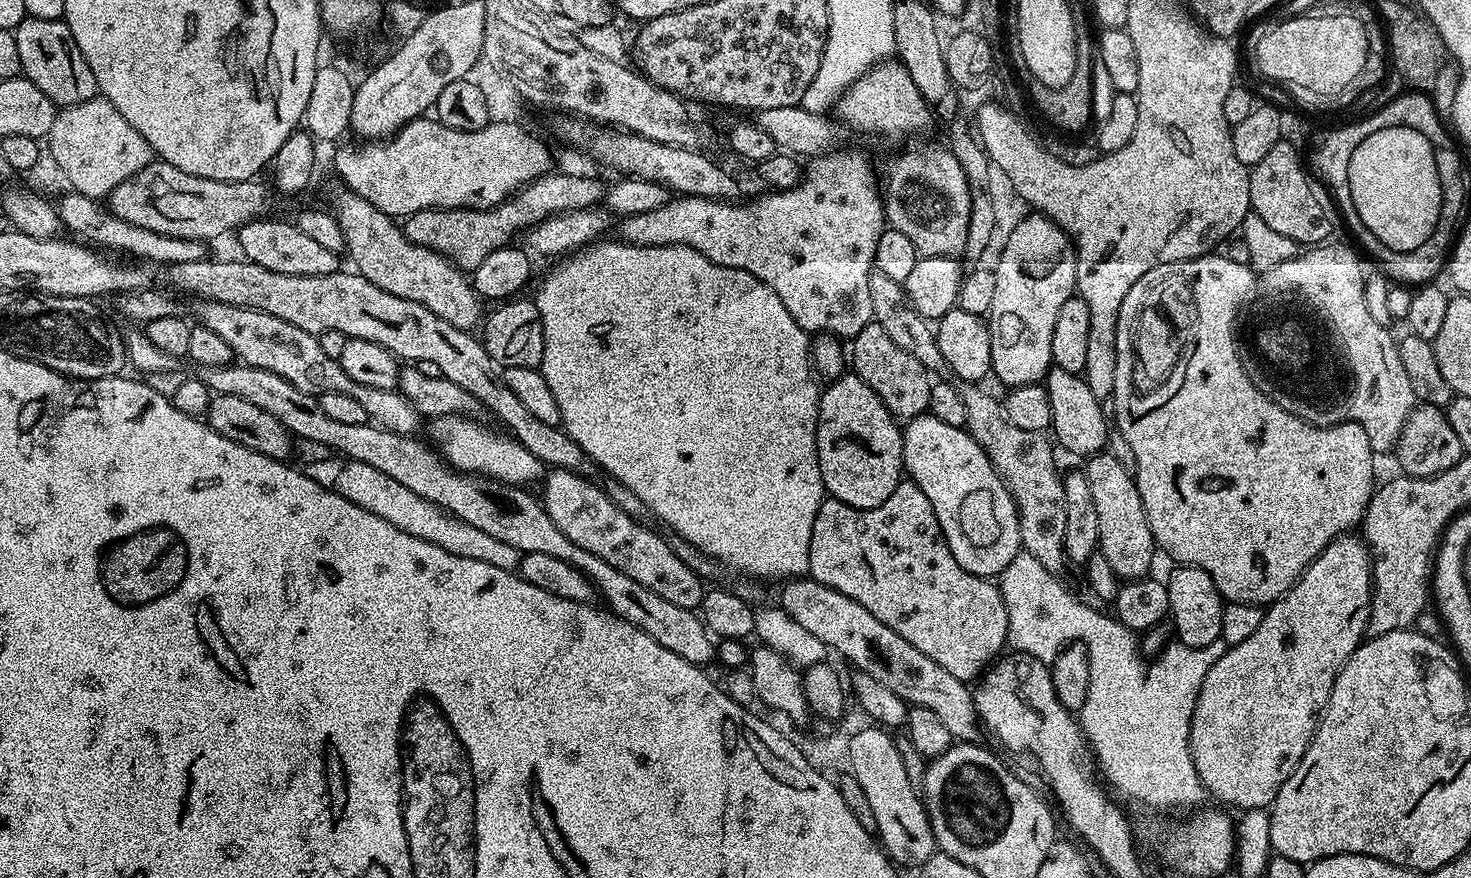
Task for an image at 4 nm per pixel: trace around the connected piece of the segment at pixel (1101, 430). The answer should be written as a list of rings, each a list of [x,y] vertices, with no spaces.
[[[1053,367],[1046,377],[1046,387],[1050,394],[1050,406],[1052,410],[1052,426],[1051,435],[1054,437],[1055,443],[1065,448],[1068,452],[1073,452],[1076,456],[1087,458],[1094,456],[1098,452],[1105,451],[1108,440],[1108,424],[1110,428],[1110,420],[1104,417],[1104,408],[1101,397],[1094,394],[1094,390],[1090,390],[1090,386],[1085,382],[1083,375],[1071,372],[1070,370],[1062,370]]]

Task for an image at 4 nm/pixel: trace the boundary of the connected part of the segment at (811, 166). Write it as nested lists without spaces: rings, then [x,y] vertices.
[[[832,151],[811,157],[803,165],[799,182],[792,188],[769,191],[769,196],[760,196],[749,204],[677,195],[658,206],[658,210],[623,217],[618,224],[619,239],[625,244],[647,248],[666,244],[690,246],[718,266],[746,270],[758,282],[766,282],[782,298],[782,306],[790,310],[790,318],[804,332],[837,338],[857,336],[862,326],[874,320],[868,283],[874,271],[878,238],[882,238],[886,227],[884,201],[872,164],[862,153]]]

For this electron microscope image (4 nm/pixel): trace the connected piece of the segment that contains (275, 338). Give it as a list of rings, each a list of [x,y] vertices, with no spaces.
[[[205,300],[200,306],[203,327],[219,334],[226,346],[230,346],[237,361],[270,370],[286,378],[286,382],[294,382],[298,390],[317,398],[335,392],[350,394],[350,398],[358,398],[358,402],[362,402],[369,421],[391,432],[411,436],[422,423],[420,411],[400,391],[396,388],[362,386],[362,382],[354,382],[354,378],[342,370],[340,361],[325,354],[319,339],[306,330],[298,330],[298,326],[290,326],[290,322],[282,322],[282,318],[274,318],[274,314],[266,314],[262,310],[250,310],[214,300]]]

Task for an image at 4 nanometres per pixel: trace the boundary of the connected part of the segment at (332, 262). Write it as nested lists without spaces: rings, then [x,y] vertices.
[[[261,218],[252,220],[248,224],[240,225],[240,248],[243,259],[252,260],[260,266],[266,266],[268,270],[278,270],[282,274],[298,274],[299,276],[321,276],[337,271],[341,267],[341,257],[337,253],[326,250],[314,238],[306,238],[302,230],[298,230],[295,222],[288,224],[284,220],[272,220],[273,218]]]

